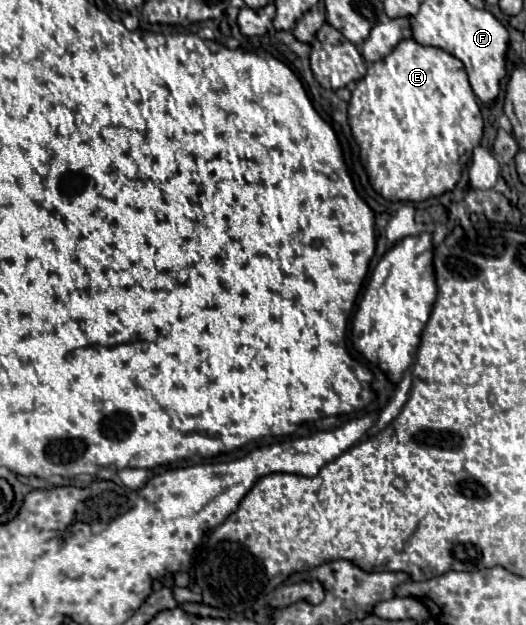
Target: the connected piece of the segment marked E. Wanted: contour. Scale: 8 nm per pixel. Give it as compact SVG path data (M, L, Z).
M402 39L384 59L368 65L368 73L356 83L356 89L351 93L348 121L352 135L360 145L370 183L388 201L416 203L450 191L472 157L474 145L482 139L480 105L476 103L462 61L438 47L420 45L414 39Z

